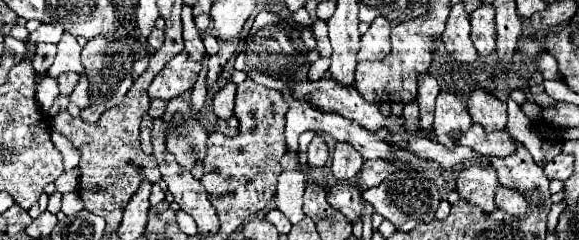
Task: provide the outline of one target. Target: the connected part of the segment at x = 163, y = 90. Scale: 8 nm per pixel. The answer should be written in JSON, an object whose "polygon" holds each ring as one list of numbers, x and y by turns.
{"polygon":[[183,51,163,67,163,71,149,85,147,93,151,99,175,99,195,85,199,71,201,63,189,61,187,53]]}

